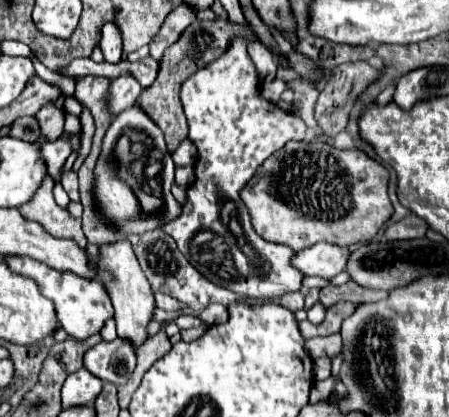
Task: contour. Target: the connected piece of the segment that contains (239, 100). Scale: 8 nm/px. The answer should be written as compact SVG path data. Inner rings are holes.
M234 39L228 53L224 53L220 59L216 59L208 67L196 71L196 75L192 75L190 79L186 79L186 83L182 85L180 97L182 97L184 113L190 125L188 139L198 149L198 161L194 167L196 181L188 187L188 199L182 205L180 217L164 223L162 229L174 237L174 241L178 243L178 249L192 263L192 267L196 267L200 275L204 275L208 281L224 289L234 291L236 295L252 297L252 299L272 299L282 293L298 291L304 275L300 275L300 271L296 271L290 265L290 255L294 251L290 251L288 247L280 247L276 243L264 241L252 229L250 215L246 211L244 201L240 199L240 189L252 179L252 175L256 173L256 167L268 155L272 155L272 151L284 147L284 143L290 139L304 141L306 137L304 121L298 115L282 111L278 105L266 101L260 95L258 73L246 53L244 39Z

